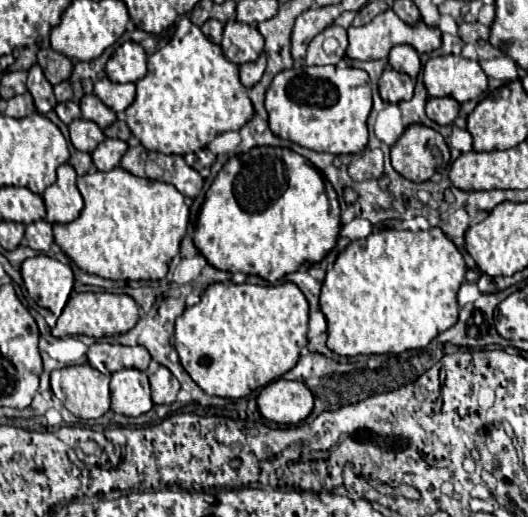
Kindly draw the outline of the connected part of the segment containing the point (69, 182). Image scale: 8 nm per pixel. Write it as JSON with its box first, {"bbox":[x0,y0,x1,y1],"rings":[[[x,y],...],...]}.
{"bbox":[45,164,83,222],"rings":[[[63,164],[57,168],[57,182],[51,184],[45,192],[45,208],[47,220],[55,222],[73,222],[83,210],[83,198],[77,190],[77,174],[71,164]]]}

